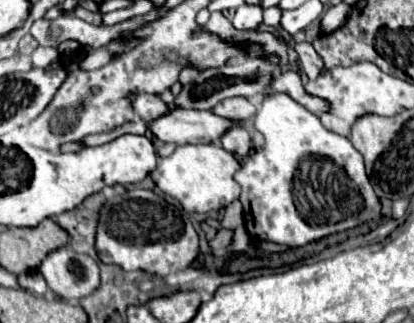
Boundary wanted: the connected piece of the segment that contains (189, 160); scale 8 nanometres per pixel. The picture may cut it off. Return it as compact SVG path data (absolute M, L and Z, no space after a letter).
M215 143L207 145L179 145L173 155L159 159L155 171L151 173L155 185L175 197L187 211L191 213L207 213L215 209L227 207L231 201L239 199L241 187L233 179L235 171L239 169L239 161L235 159L233 153L225 151L223 147Z

